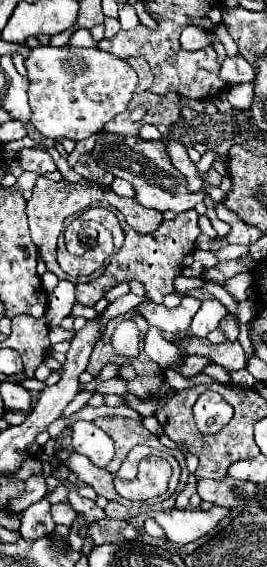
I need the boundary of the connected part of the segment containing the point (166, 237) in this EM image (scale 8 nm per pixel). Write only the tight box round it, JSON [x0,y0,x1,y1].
[75,210,201,306]

